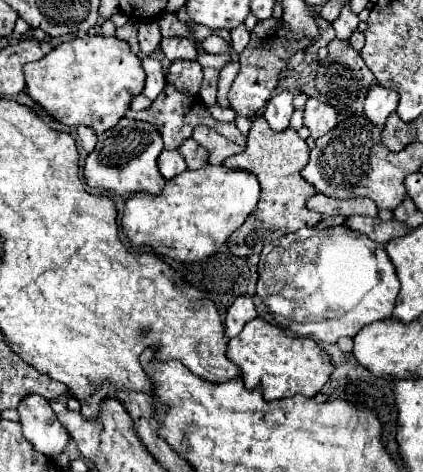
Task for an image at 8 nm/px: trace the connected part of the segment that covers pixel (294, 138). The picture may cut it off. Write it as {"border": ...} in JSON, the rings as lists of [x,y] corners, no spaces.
{"border":[[[261,115],[253,117],[245,151],[223,161],[223,165],[229,169],[245,169],[255,173],[261,183],[261,199],[255,211],[229,237],[229,251],[233,255],[249,257],[253,253],[261,253],[265,243],[289,235],[301,227],[315,227],[323,219],[319,213],[309,211],[305,205],[305,201],[315,193],[313,185],[301,177],[301,169],[305,167],[307,159],[309,147],[293,127],[287,127],[285,131],[277,133]]]}

